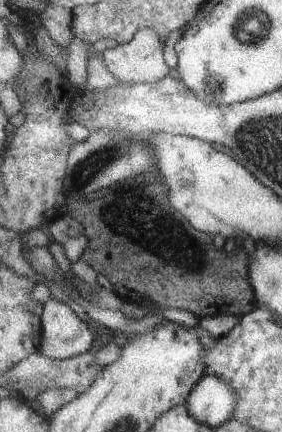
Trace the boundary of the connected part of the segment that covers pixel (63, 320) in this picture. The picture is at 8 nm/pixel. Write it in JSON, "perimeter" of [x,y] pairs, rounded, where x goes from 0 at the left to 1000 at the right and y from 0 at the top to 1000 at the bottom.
{"perimeter":[[[177,692],[160,699],[160,725],[149,729],[149,819],[195,831],[252,831],[319,815],[333,801],[333,773],[319,755],[270,722],[216,697]]]}

